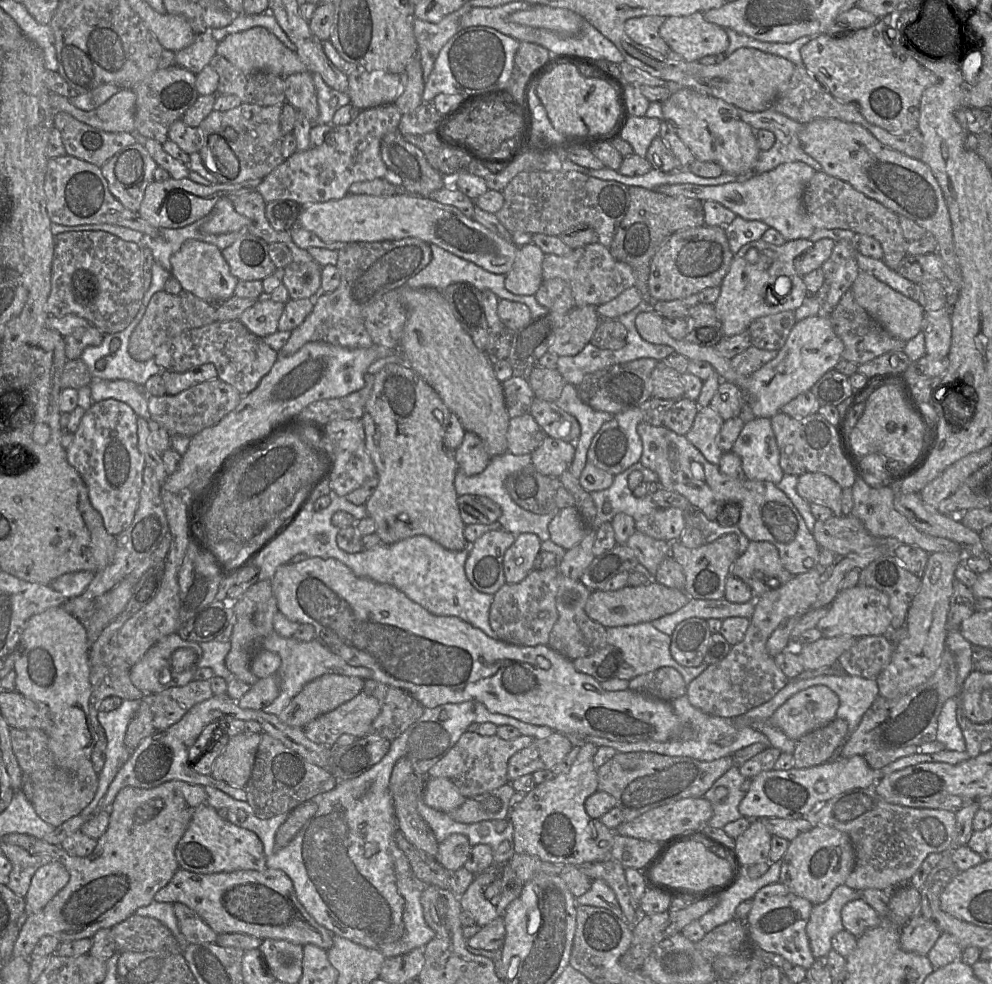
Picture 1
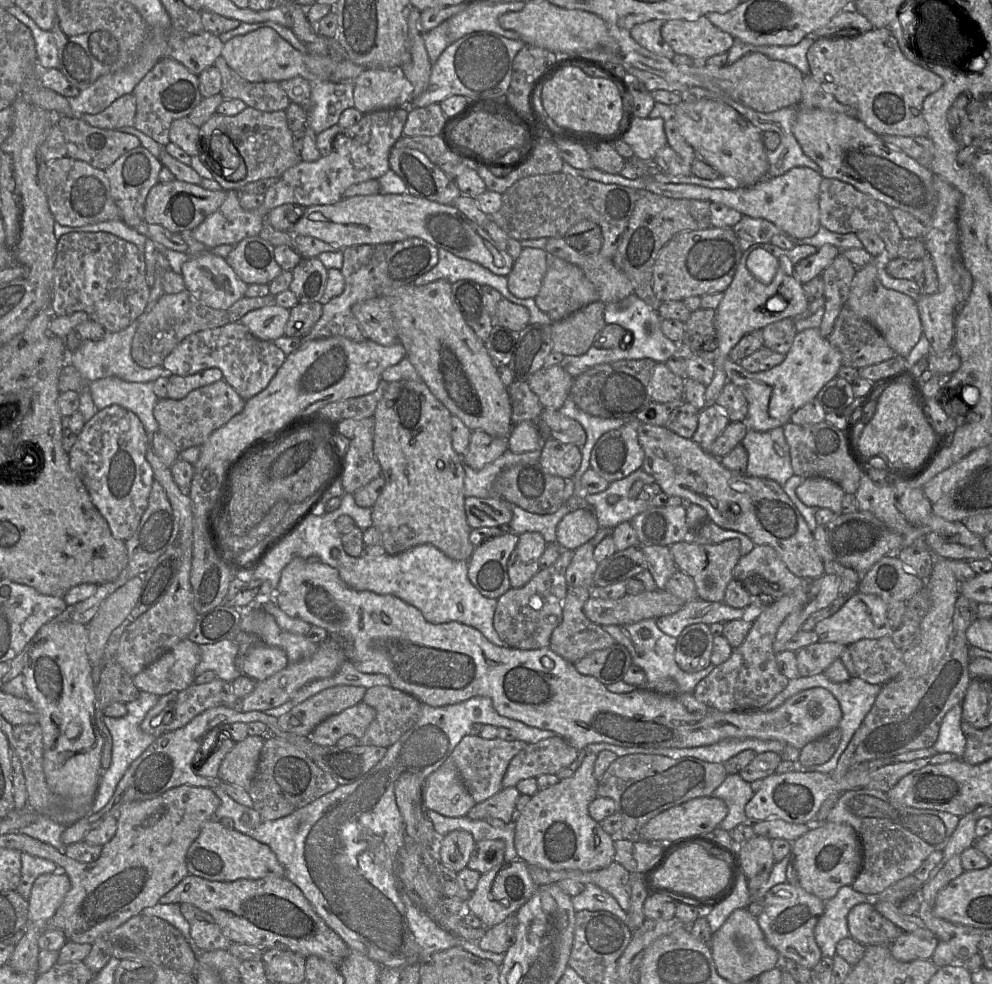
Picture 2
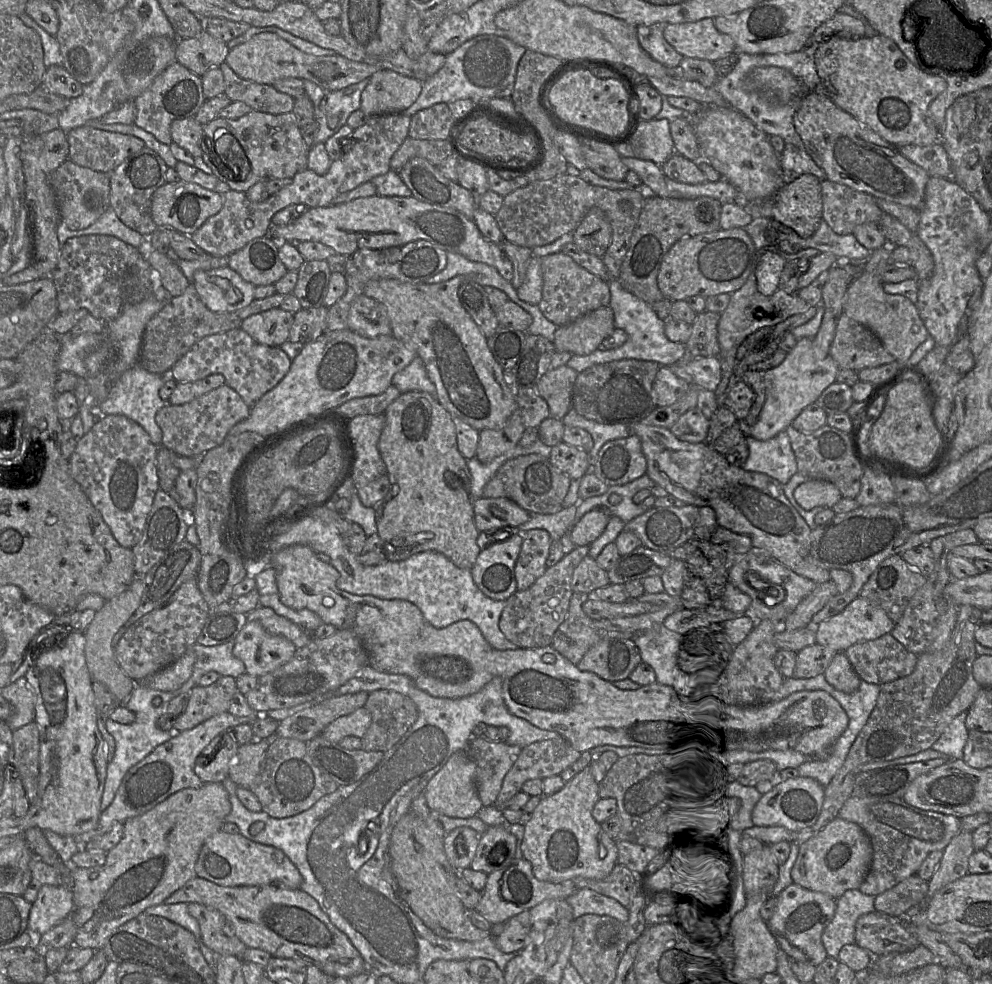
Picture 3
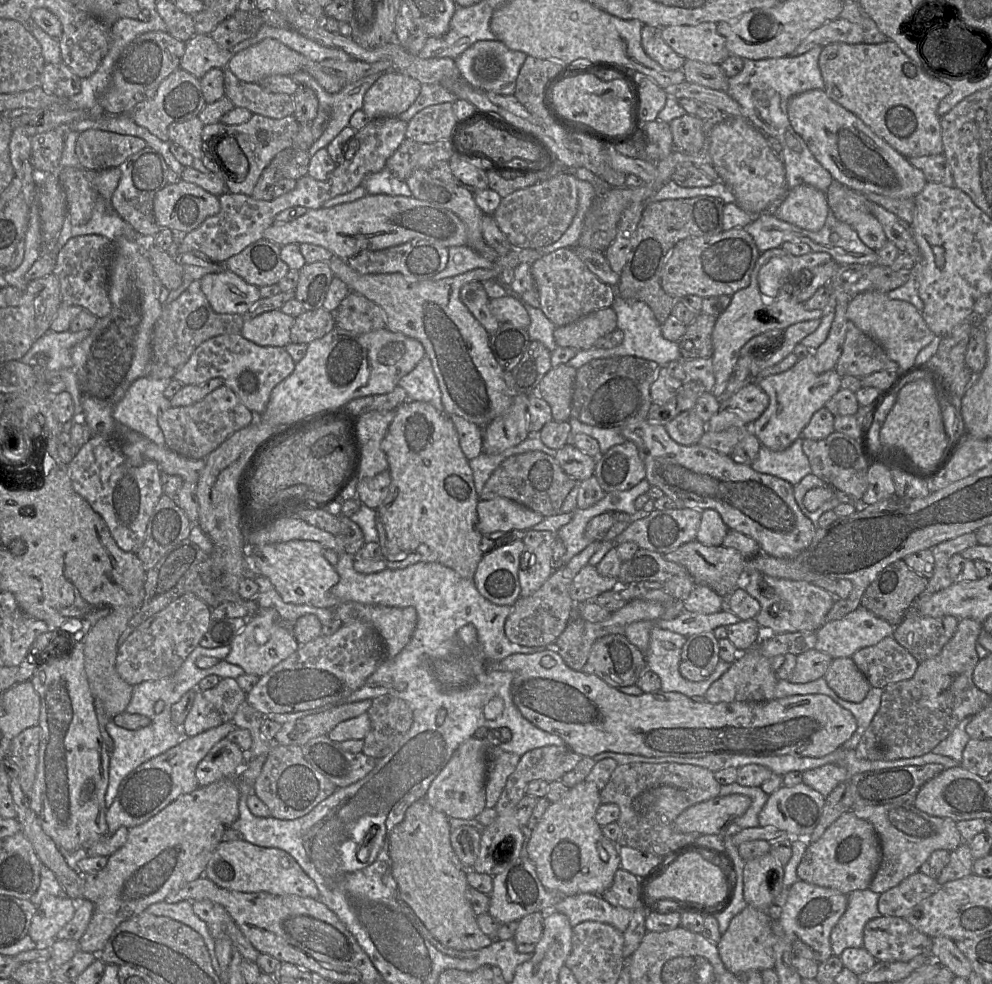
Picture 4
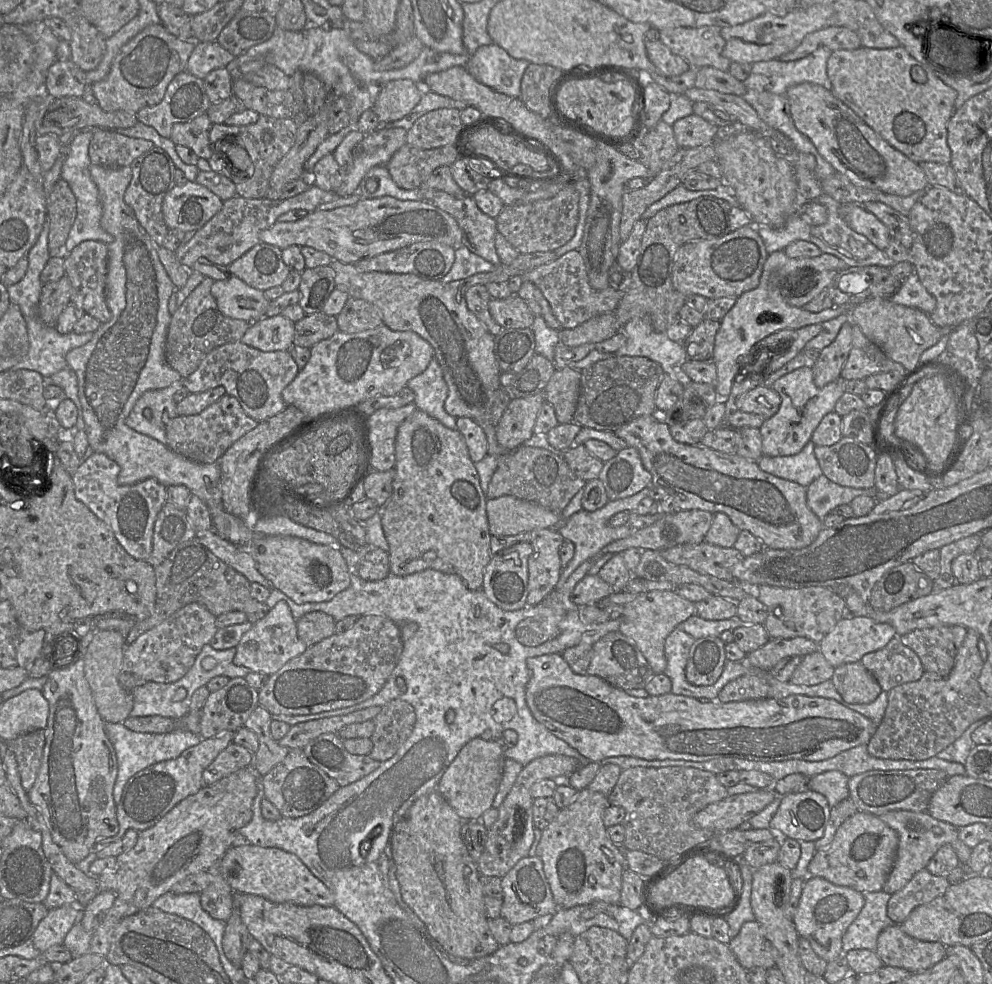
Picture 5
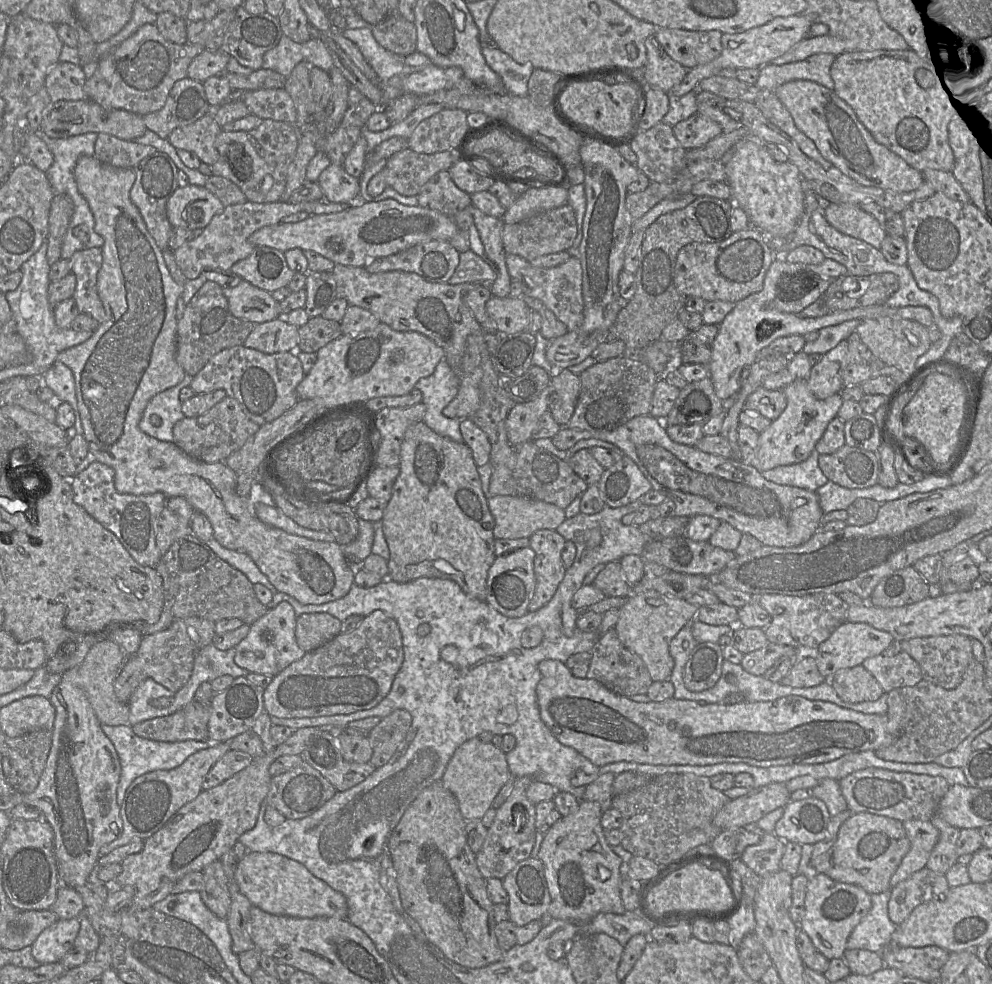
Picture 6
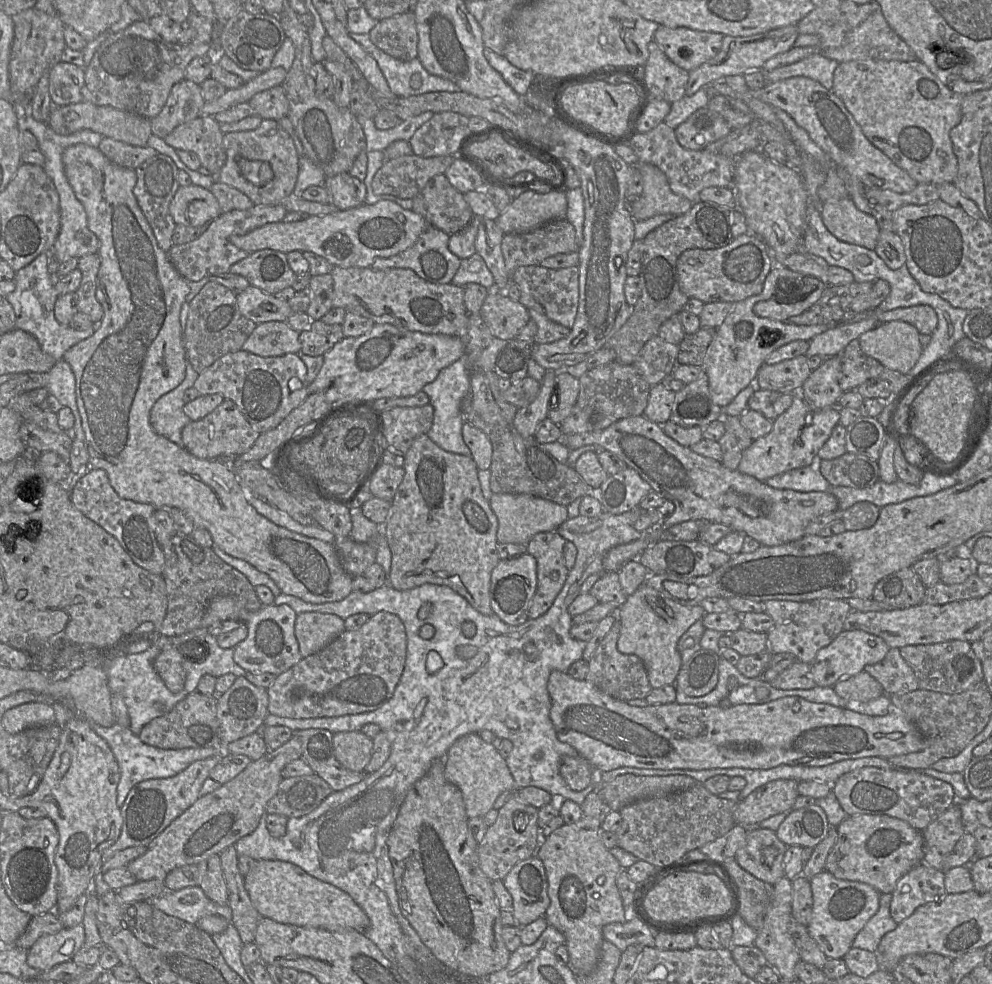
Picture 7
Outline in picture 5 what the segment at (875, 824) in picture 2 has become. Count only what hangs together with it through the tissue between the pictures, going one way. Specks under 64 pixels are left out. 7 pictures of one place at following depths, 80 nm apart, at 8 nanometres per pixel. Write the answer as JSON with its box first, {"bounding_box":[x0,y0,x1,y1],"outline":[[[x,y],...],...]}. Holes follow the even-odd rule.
{"bounding_box":[877,810,971,895],"outline":[[[892,810],[877,817],[895,830],[899,837],[897,856],[882,891],[891,895],[900,890],[915,873],[925,869],[929,860],[937,850],[946,844],[953,847],[958,856],[960,865],[964,865],[967,868],[967,863],[971,856],[971,849],[960,840],[958,828],[952,824],[937,820],[927,812],[913,812],[907,810]]]}

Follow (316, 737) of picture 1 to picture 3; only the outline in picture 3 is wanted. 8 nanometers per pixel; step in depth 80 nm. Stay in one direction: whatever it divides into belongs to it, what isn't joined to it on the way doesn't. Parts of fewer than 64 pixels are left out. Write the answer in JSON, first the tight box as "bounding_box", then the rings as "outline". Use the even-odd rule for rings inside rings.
{"bounding_box":[320,706,370,743],"outline":[[[364,706],[351,714],[335,719],[324,728],[320,735],[332,743],[338,743],[347,736],[355,736],[361,739],[370,724],[370,712]]]}

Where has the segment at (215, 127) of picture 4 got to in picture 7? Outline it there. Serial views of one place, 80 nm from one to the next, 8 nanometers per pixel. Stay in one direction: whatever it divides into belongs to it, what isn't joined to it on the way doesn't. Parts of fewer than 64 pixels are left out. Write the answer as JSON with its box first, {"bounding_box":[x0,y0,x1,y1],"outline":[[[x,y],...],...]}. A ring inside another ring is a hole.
{"bounding_box":[211,120,299,206],"outline":[[[262,120],[258,128],[251,131],[232,132],[223,135],[226,153],[224,166],[211,175],[214,183],[223,183],[245,194],[254,205],[274,206],[281,204],[294,191],[299,174],[299,155],[291,136],[282,129],[276,120]],[[235,155],[250,160],[267,162],[272,168],[272,179],[267,186],[256,186],[247,181],[235,161]]]}

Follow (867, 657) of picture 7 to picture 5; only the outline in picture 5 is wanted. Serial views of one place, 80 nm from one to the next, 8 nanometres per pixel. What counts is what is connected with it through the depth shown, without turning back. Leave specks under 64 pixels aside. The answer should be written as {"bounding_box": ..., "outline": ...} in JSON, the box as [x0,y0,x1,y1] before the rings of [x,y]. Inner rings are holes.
{"bounding_box":[818,616,897,667],"outline":[[[845,616],[820,641],[818,650],[834,667],[859,662],[870,652],[886,646],[897,636],[887,623],[878,623],[868,617]]]}

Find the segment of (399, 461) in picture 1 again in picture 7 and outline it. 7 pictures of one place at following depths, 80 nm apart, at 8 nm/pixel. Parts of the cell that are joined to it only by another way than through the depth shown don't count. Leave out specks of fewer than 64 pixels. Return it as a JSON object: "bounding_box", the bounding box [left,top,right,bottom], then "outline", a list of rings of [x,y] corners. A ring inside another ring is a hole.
{"bounding_box":[379,434,500,615],"outline":[[[422,434],[409,447],[403,468],[404,477],[391,501],[390,514],[384,525],[379,525],[384,529],[392,553],[388,584],[399,591],[425,583],[448,586],[481,614],[492,615],[490,578],[500,561],[496,537],[498,520],[482,494],[474,460],[471,456],[443,450],[427,434]]]}

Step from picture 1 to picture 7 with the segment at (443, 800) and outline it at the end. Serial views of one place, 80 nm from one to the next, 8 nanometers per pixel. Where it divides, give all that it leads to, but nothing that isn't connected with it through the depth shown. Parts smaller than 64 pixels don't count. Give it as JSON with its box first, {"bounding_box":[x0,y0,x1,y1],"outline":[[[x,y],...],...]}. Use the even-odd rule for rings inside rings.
{"bounding_box":[444,733,516,818],"outline":[[[478,733],[466,734],[457,739],[448,750],[444,762],[444,776],[447,781],[460,789],[469,818],[484,817],[494,808],[499,795],[516,790],[506,760],[492,743],[485,742]]]}

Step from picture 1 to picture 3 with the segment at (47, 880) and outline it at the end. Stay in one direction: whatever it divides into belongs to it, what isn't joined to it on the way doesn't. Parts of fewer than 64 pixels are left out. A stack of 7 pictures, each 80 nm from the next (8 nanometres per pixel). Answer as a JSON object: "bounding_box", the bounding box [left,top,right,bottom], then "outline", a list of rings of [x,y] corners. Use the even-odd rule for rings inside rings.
{"bounding_box":[28,885,73,935],"outline":[[[43,885],[32,903],[28,920],[30,932],[42,935],[71,917],[73,893],[63,886]]]}

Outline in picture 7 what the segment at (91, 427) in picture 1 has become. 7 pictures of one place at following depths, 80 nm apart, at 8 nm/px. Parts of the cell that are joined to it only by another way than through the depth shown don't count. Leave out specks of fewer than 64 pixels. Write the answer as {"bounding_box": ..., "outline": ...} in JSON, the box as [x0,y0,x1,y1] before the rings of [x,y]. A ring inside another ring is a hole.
{"bounding_box":[71,469,165,574],"outline":[[[93,469],[78,480],[71,492],[71,501],[86,517],[114,536],[134,563],[153,574],[162,574],[165,556],[155,535],[153,505],[119,497],[103,469]]]}

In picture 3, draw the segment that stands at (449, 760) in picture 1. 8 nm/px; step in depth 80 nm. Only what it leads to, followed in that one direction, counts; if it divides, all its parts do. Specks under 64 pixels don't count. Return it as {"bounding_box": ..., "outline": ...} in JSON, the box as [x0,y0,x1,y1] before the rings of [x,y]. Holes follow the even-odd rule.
{"bounding_box":[465,737,522,807],"outline":[[[472,737],[465,751],[476,765],[475,785],[484,807],[493,806],[502,782],[522,748],[505,741],[490,742],[484,737]]]}

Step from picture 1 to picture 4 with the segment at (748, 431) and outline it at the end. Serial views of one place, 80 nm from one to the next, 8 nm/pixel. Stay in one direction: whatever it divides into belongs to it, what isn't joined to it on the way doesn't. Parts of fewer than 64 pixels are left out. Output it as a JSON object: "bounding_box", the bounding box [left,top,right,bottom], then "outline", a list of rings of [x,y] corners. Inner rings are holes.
{"bounding_box":[750,437,811,486],"outline":[[[802,437],[781,451],[773,451],[761,446],[750,466],[759,473],[781,478],[793,486],[806,475],[811,474],[808,458],[802,449]]]}

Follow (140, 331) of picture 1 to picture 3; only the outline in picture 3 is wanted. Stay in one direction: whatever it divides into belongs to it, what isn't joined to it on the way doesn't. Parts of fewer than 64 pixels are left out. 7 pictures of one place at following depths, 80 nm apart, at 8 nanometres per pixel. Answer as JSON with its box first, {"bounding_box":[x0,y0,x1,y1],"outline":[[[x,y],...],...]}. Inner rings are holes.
{"bounding_box":[139,283,242,374],"outline":[[[190,283],[186,290],[170,300],[147,323],[142,338],[139,365],[155,374],[168,374],[172,367],[202,338],[241,328],[242,320],[236,312],[213,312],[201,301],[195,286]]]}

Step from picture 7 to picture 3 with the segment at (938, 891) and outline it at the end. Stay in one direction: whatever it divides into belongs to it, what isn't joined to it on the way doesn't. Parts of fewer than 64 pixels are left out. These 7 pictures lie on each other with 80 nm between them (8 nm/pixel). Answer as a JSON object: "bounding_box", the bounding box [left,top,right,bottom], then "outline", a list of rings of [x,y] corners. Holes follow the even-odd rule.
{"bounding_box":[875,874,928,922],"outline":[[[917,874],[911,875],[892,888],[875,896],[875,910],[899,917],[907,922],[907,911],[928,901],[928,881]]]}

